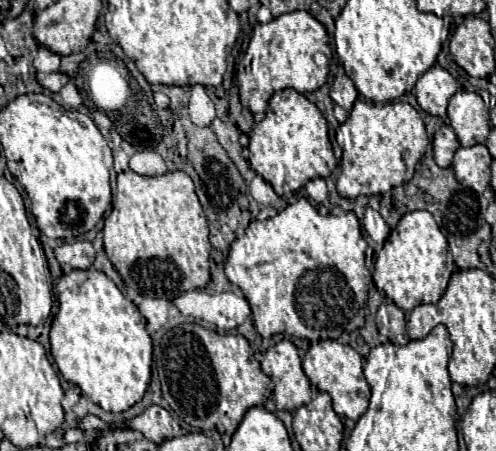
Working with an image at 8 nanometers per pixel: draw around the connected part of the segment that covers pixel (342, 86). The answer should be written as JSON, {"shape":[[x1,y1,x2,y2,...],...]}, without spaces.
{"shape":[[338,74,338,76,334,78,334,84,332,84,332,88,330,88,330,98,332,98,338,106,342,106,342,108,346,108,346,110,352,110,356,98,358,98,358,92,356,92,352,80,350,80,346,74]]}

